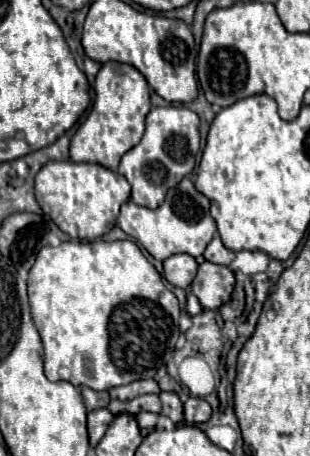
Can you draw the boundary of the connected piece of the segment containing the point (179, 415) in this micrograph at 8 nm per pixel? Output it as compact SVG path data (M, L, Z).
M163 391L159 393L161 397L161 403L163 403L163 415L167 415L173 423L181 423L183 421L183 403L179 399L177 393L173 391Z

